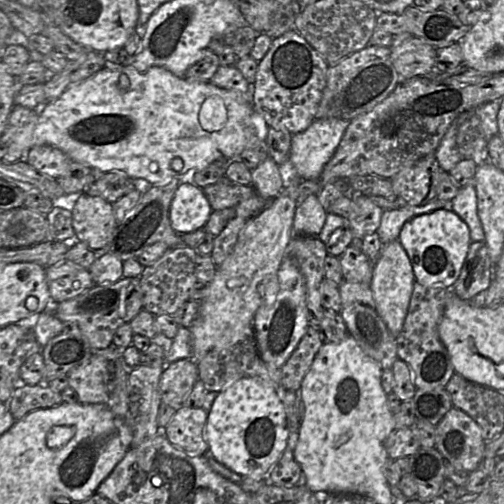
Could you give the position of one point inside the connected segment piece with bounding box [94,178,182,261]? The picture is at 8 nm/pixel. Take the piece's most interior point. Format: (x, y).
(148, 222)

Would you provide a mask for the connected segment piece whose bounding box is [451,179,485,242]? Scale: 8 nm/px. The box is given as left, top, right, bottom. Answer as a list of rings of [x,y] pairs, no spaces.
[[[473,181],[460,188],[451,201],[451,210],[469,227],[470,239],[473,242],[485,241],[485,233],[477,212],[477,195]]]

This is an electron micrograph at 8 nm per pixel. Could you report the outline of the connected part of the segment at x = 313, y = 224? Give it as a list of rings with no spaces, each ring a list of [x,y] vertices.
[[[310,195],[296,206],[293,231],[295,235],[317,236],[325,223],[327,211],[316,195]]]

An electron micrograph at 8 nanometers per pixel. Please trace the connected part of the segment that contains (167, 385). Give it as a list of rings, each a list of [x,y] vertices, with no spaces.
[[[179,359],[166,364],[159,380],[161,402],[176,411],[183,406],[183,400],[197,380],[198,372],[193,359]]]

